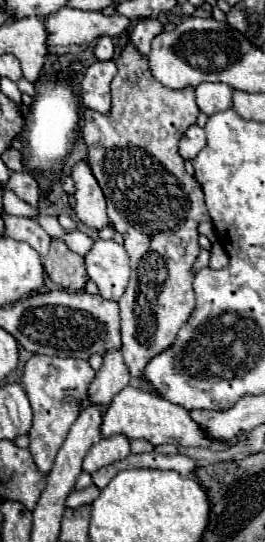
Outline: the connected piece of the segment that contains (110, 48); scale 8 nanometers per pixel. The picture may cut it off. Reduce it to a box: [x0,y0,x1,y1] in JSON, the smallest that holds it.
[95,36,115,60]

